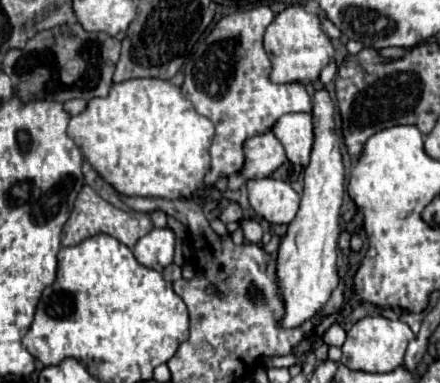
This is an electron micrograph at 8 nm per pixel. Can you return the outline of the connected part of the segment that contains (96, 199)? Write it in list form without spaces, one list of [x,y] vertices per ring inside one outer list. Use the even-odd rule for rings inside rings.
[[[85,185],[77,199],[75,199],[75,207],[71,211],[71,217],[67,219],[63,233],[61,233],[61,243],[63,245],[77,245],[97,233],[107,233],[111,237],[115,237],[117,241],[121,241],[127,247],[133,247],[147,231],[153,229],[153,223],[147,215],[143,213],[135,213],[135,211],[121,211],[117,207],[113,207],[111,203],[107,203],[105,199],[101,199],[89,185]]]

